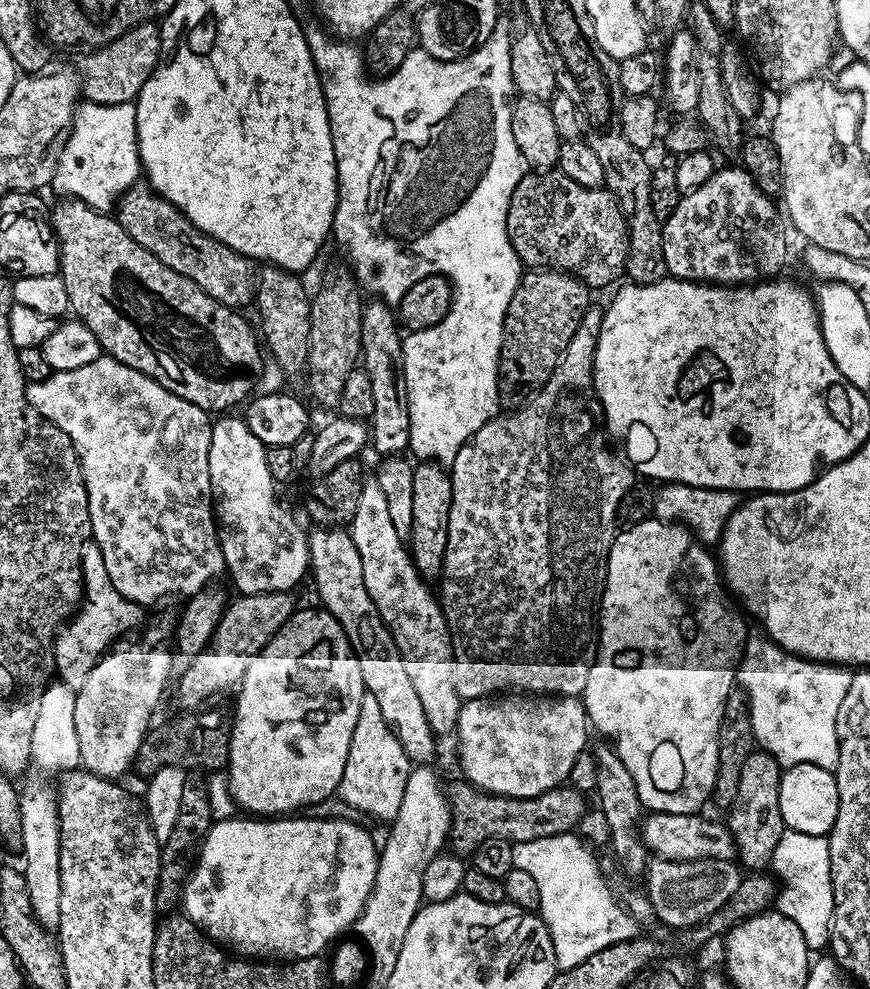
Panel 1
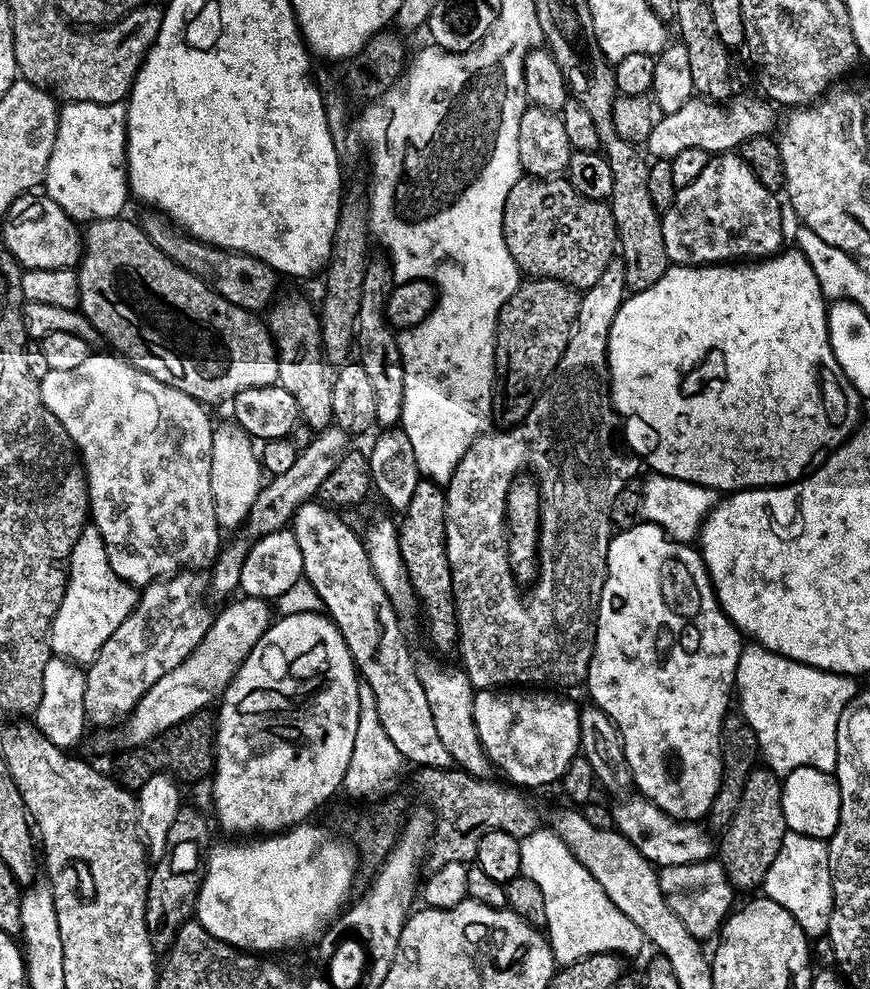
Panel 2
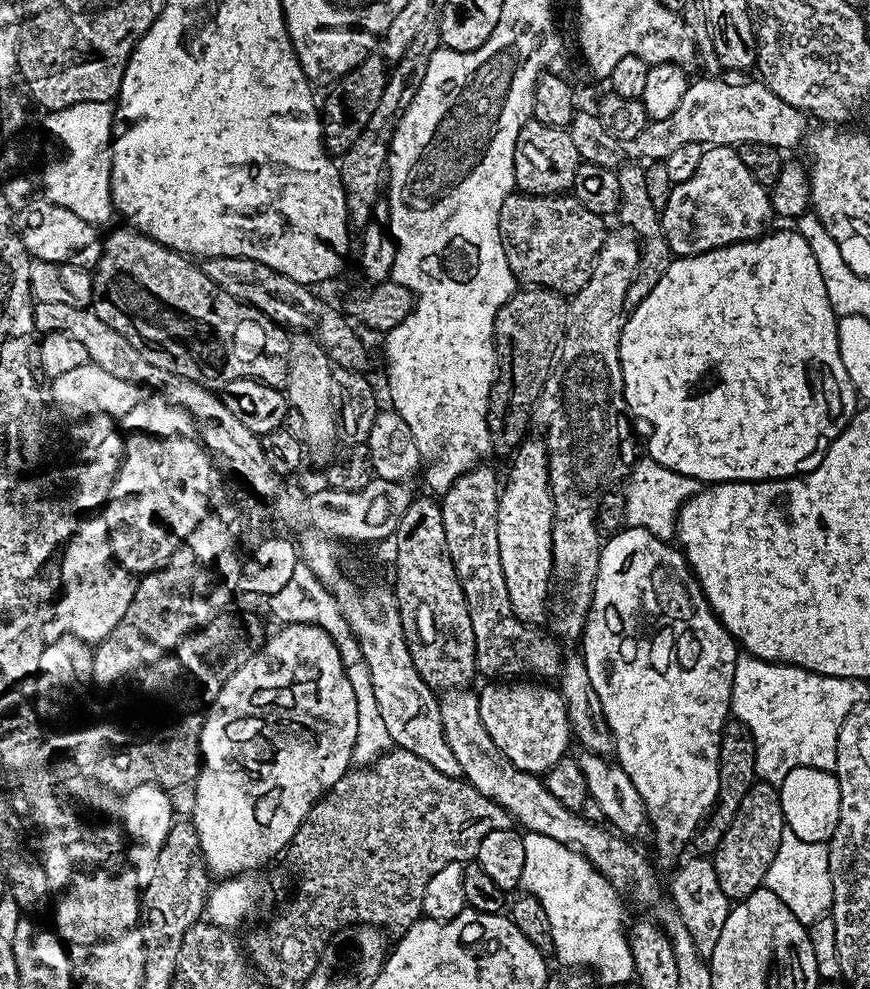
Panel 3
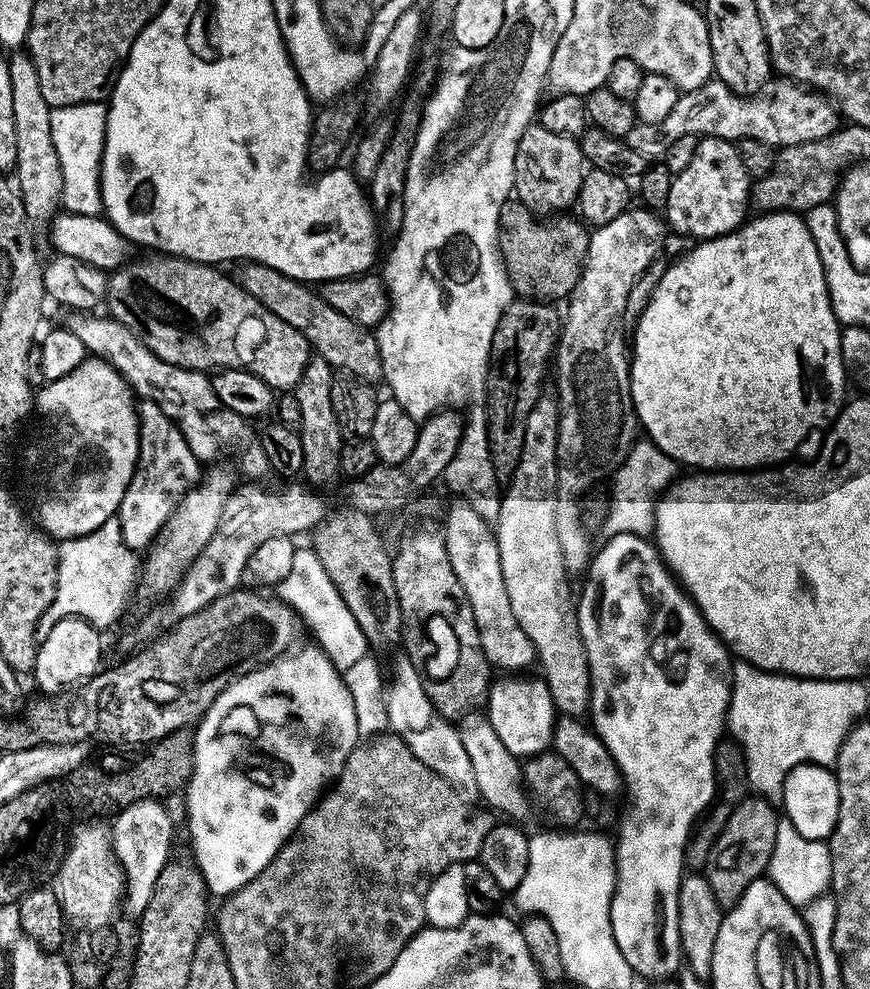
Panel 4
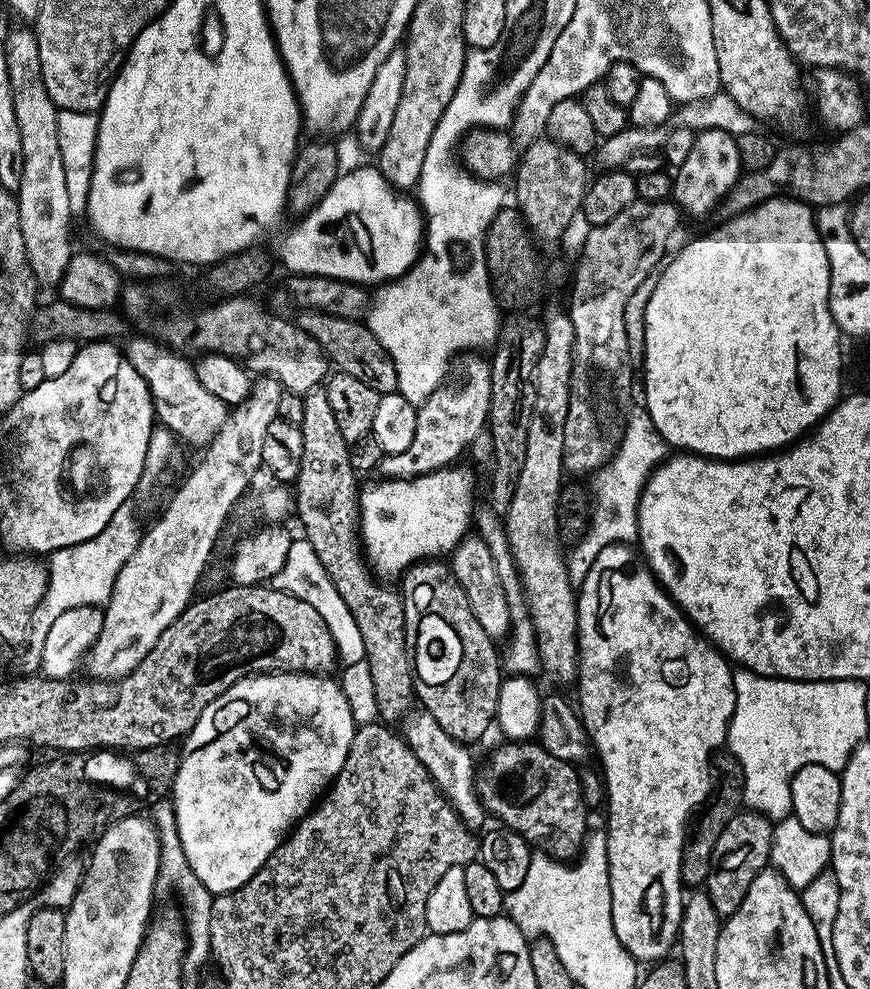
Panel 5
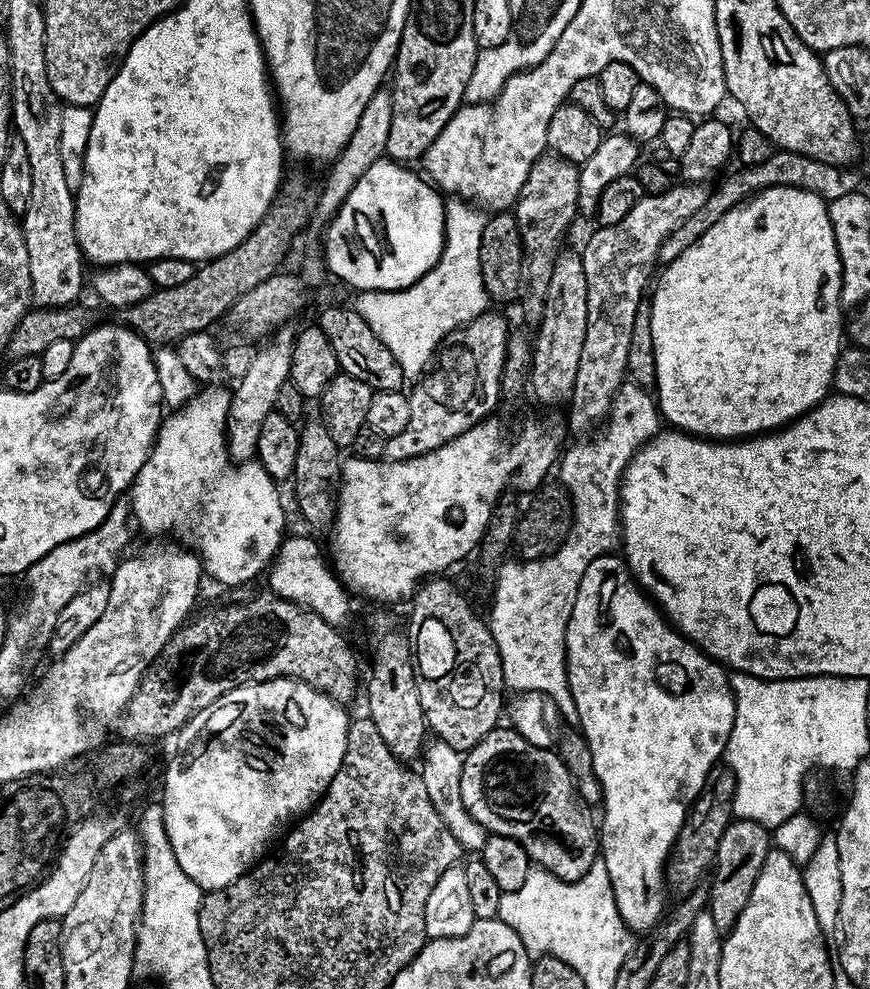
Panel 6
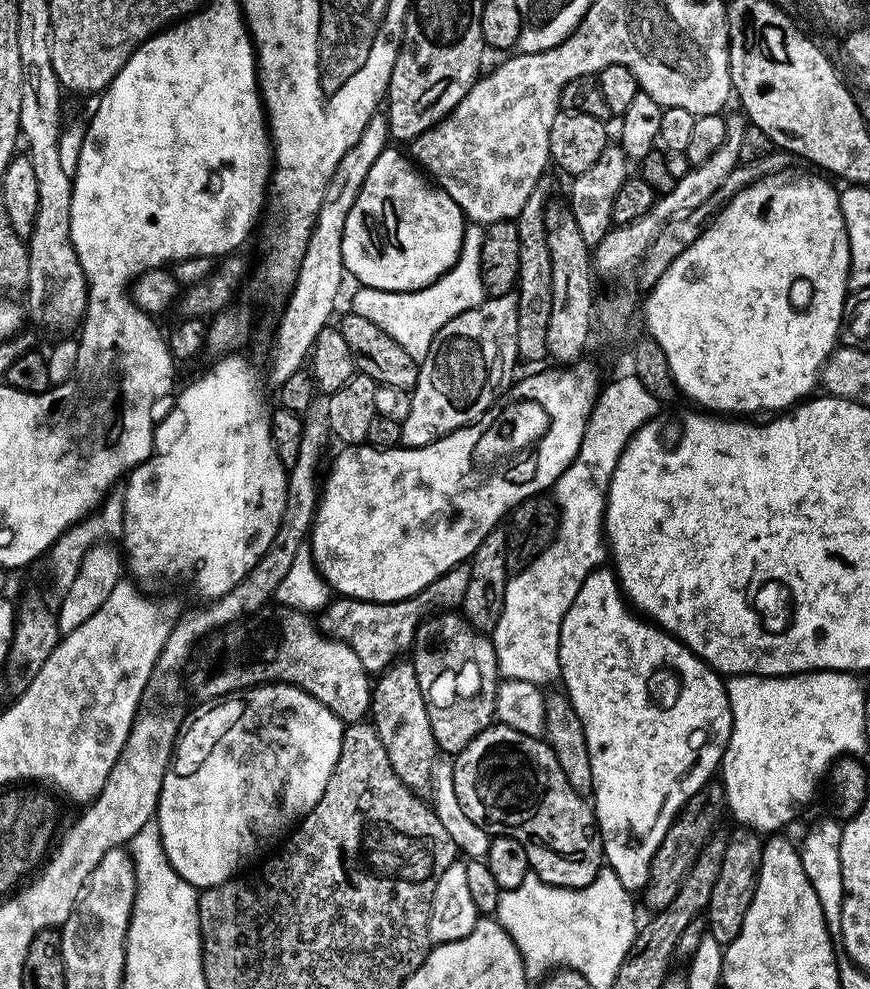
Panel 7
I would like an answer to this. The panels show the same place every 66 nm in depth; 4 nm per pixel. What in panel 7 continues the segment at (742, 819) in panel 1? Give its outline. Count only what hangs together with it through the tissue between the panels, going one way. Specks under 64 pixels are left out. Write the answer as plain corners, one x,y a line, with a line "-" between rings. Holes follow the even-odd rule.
736,830
736,833
728,836
726,858
722,858
722,874
718,874
718,882
714,882
706,913
706,932
714,938
714,942
726,946
738,938
738,930
742,930
742,918
746,918
746,910
750,910
750,902
754,898
763,849
764,840
751,830

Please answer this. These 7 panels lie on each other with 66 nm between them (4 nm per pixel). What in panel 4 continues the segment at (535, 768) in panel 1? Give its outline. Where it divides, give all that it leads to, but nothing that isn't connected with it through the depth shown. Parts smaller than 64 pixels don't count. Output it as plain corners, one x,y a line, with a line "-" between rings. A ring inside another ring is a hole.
504,674
501,680
493,679
486,701
486,715
490,726
494,726
494,734
502,738
502,746
517,758
531,758
549,751
558,719
548,683
528,675
532,674

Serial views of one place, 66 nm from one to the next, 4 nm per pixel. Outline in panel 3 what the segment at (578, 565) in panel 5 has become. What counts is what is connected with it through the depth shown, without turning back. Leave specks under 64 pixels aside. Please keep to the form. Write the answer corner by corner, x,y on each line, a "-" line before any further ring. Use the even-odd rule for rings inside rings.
651,458
637,459
622,488
625,502
624,519
631,527
646,530
659,540
671,541
678,532
680,508
690,497
701,491
701,488
701,481
678,474

